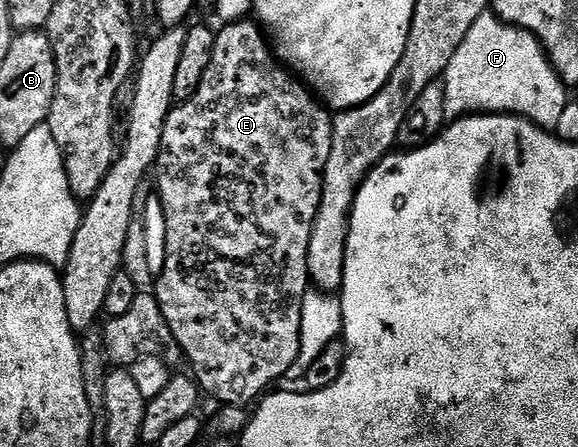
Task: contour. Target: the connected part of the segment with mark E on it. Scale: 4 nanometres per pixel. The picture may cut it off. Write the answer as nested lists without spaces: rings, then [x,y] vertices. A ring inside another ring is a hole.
[[[246,18],[226,23],[222,28],[225,29],[217,32],[211,66],[207,66],[207,74],[203,74],[199,90],[195,90],[190,100],[178,103],[163,126],[163,142],[161,153],[157,155],[155,177],[157,192],[161,195],[161,212],[165,215],[165,261],[159,264],[155,295],[163,310],[163,318],[167,318],[167,326],[171,326],[171,334],[175,334],[175,342],[179,342],[182,357],[187,364],[189,360],[193,367],[191,375],[202,393],[206,397],[214,396],[221,406],[249,406],[262,394],[268,393],[280,376],[288,377],[289,368],[299,354],[301,307],[305,293],[311,288],[307,246],[311,242],[315,214],[321,205],[327,158],[331,158],[333,116],[330,109],[296,75],[290,74],[278,63],[260,23]]]

